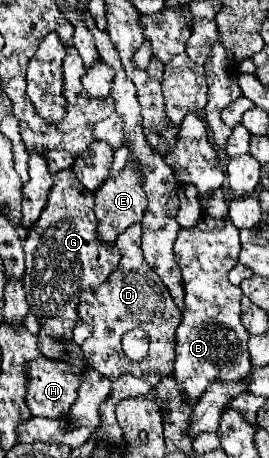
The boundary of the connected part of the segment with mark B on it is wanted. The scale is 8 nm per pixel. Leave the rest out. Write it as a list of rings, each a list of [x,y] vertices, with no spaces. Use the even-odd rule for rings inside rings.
[[[204,218],[196,228],[180,230],[174,254],[186,290],[186,310],[182,312],[182,324],[176,330],[174,378],[184,402],[194,406],[210,382],[242,380],[252,368],[250,354],[246,350],[250,334],[246,334],[240,320],[242,290],[232,286],[228,280],[228,272],[236,266],[240,254],[238,228],[234,228],[230,218]]]

